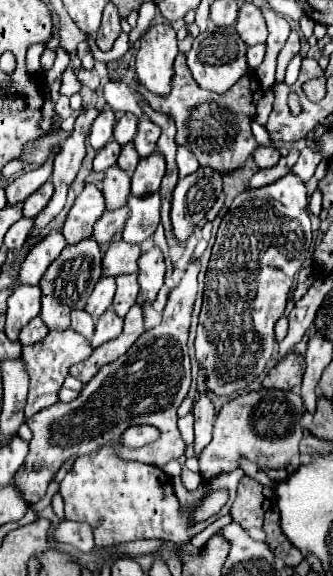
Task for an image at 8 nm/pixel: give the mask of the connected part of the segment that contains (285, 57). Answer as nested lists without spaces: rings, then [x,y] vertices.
[[[291,31],[285,47],[281,49],[279,57],[277,57],[277,71],[275,71],[275,85],[277,83],[283,83],[283,77],[285,77],[285,67],[287,63],[299,53],[299,35],[295,31]]]

